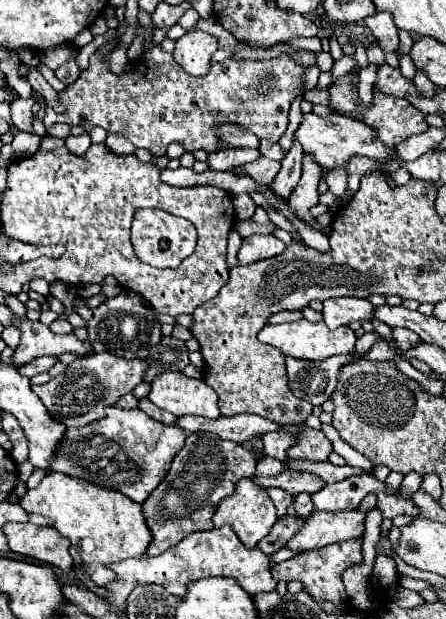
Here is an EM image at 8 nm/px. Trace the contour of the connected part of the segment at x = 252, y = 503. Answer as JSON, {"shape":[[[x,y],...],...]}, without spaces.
{"shape":[[[249,478],[241,480],[237,484],[237,492],[229,500],[221,500],[221,504],[217,506],[217,512],[213,514],[213,524],[215,526],[229,524],[247,548],[255,548],[259,540],[269,534],[275,522],[277,522],[277,514],[275,514],[273,502],[269,500],[269,494]]]}

